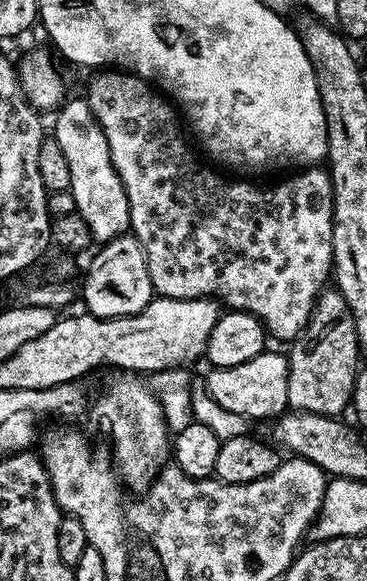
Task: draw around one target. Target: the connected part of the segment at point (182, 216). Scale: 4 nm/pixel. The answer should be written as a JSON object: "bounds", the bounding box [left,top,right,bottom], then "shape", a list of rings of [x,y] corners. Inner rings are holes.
{"bounds":[86,68,332,340],"shape":[[[104,68],[96,74],[88,82],[88,94],[86,93],[86,101],[88,107],[92,110],[92,115],[96,117],[96,123],[102,128],[102,132],[106,136],[106,144],[110,148],[110,160],[114,164],[114,168],[118,172],[118,176],[122,180],[122,184],[126,188],[126,196],[128,197],[128,203],[130,204],[130,220],[132,221],[130,230],[131,233],[140,241],[140,246],[144,250],[146,256],[146,268],[150,272],[150,280],[152,281],[153,291],[161,298],[177,298],[178,300],[186,300],[187,298],[213,298],[219,300],[228,310],[244,310],[248,314],[252,314],[256,319],[263,324],[265,331],[269,335],[272,334],[276,338],[285,338],[285,340],[291,340],[296,338],[304,331],[304,326],[308,322],[309,316],[312,314],[312,309],[316,306],[316,298],[319,296],[321,290],[325,289],[325,286],[329,283],[330,275],[332,272],[332,177],[328,175],[327,169],[321,168],[320,166],[310,166],[301,169],[299,172],[293,173],[291,176],[284,176],[281,182],[276,182],[273,186],[255,186],[252,182],[231,182],[228,178],[223,178],[220,173],[215,169],[207,170],[204,166],[199,166],[196,163],[196,158],[192,155],[192,150],[188,147],[186,139],[180,135],[180,126],[176,123],[176,114],[172,111],[173,103],[169,101],[163,93],[157,92],[149,83],[145,82],[144,79],[139,78],[136,74],[131,72],[125,72],[119,68]]]}

